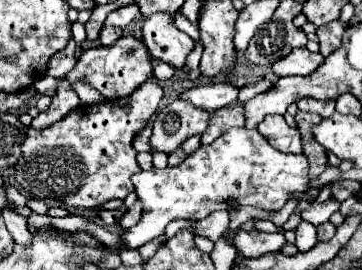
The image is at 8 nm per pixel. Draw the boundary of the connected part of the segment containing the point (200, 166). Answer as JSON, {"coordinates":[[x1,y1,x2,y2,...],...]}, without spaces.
{"coordinates":[[237,127,229,129,225,135,217,137,213,143,201,145,197,149,197,153,189,155,177,167,149,169,149,171,139,171,133,175,135,193,143,201,143,215,135,227,131,227,129,231,125,231,121,235,123,245,127,249,139,249,147,241,163,235,167,223,171,223,173,219,205,219,213,211,229,211,237,205,251,205,251,207,259,207,263,211,279,211,293,193,309,191,311,181,309,181,307,173,309,173,307,157,303,153,293,155,293,153,277,151,259,135,257,129,237,129]]}

